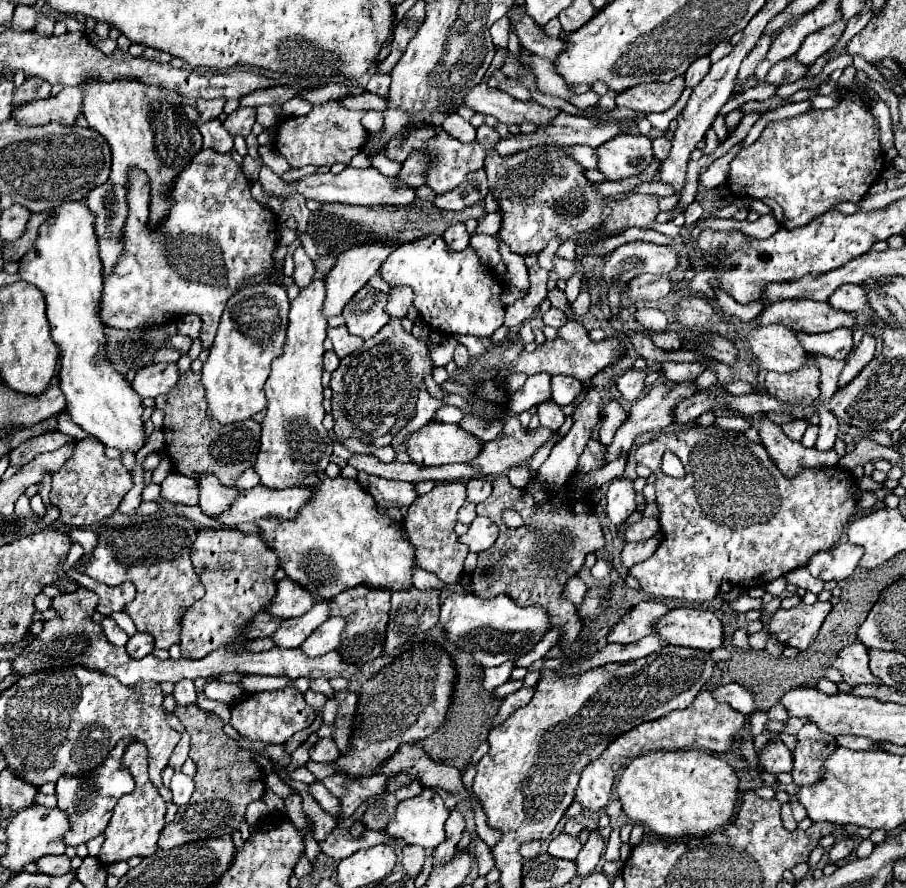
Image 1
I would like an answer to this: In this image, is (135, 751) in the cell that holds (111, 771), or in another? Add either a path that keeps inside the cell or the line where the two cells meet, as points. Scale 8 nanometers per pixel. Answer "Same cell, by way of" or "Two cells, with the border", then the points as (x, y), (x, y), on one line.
Two cells, with the border (106, 826), (110, 823), (112, 810), (116, 802), (122, 796), (133, 792), (135, 788), (135, 782), (130, 771), (121, 765), (125, 747), (133, 739)

